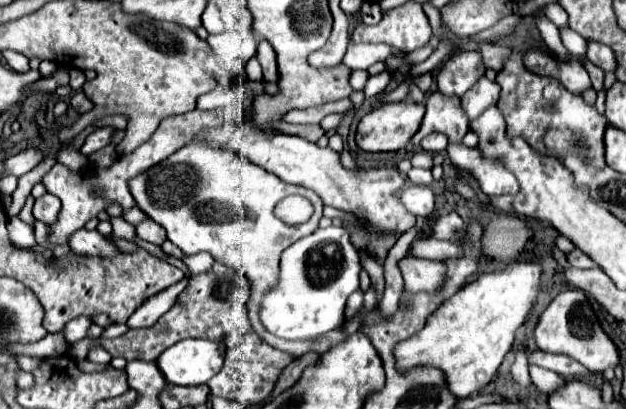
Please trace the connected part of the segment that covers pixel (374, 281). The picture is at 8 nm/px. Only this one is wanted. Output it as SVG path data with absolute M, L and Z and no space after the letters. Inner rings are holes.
M360 251L360 257L362 257L362 267L364 267L364 269L368 271L368 275L370 275L371 285L377 290L376 306L379 306L385 287L383 265L380 261L376 261L372 255L364 253L364 251Z

